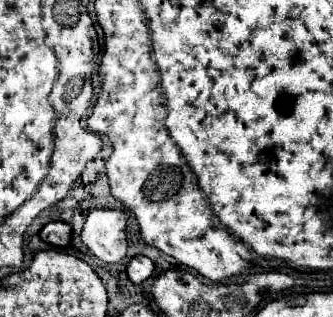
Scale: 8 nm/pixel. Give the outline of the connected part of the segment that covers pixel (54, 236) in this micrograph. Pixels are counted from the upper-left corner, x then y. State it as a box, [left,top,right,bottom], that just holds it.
[39,222,71,248]

